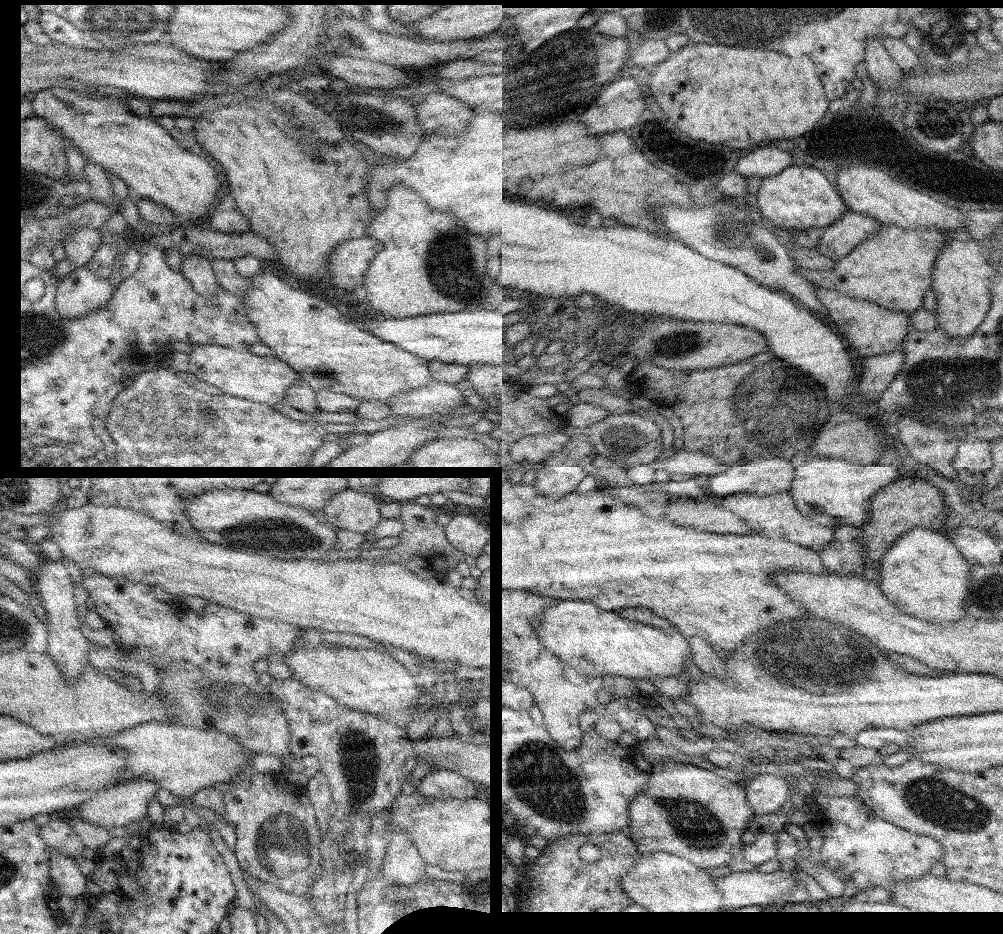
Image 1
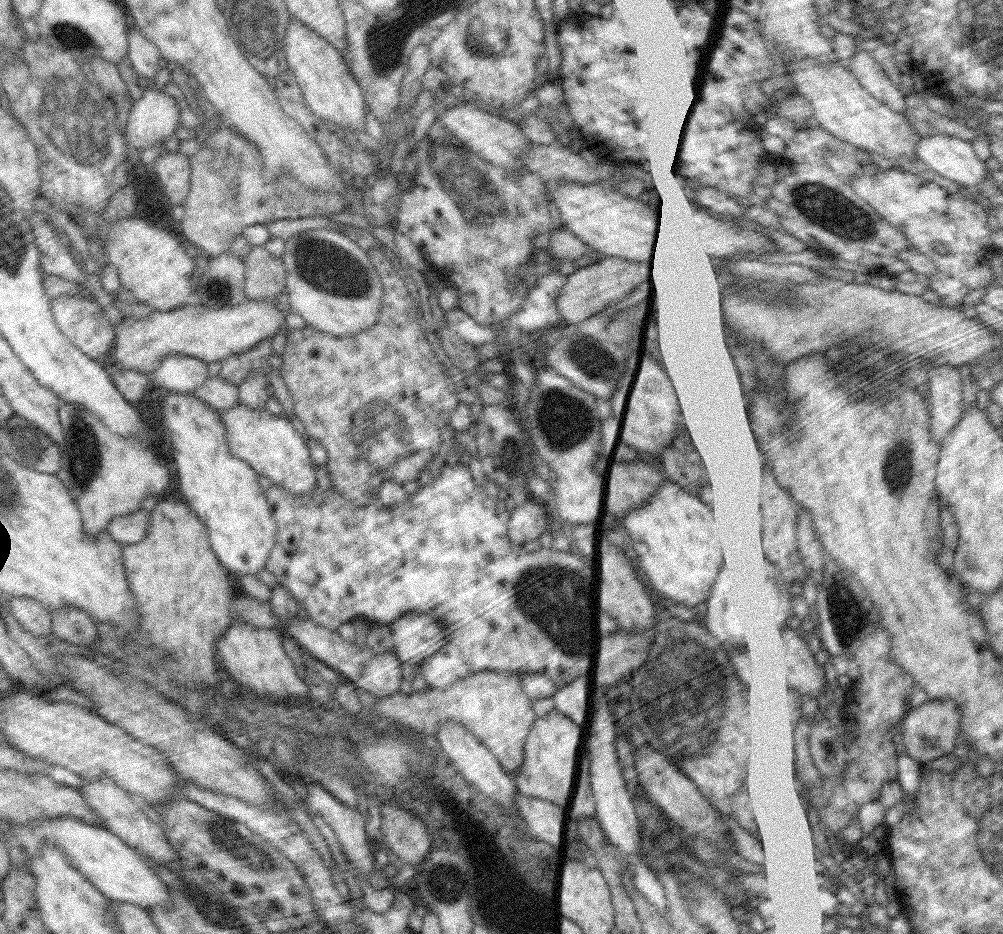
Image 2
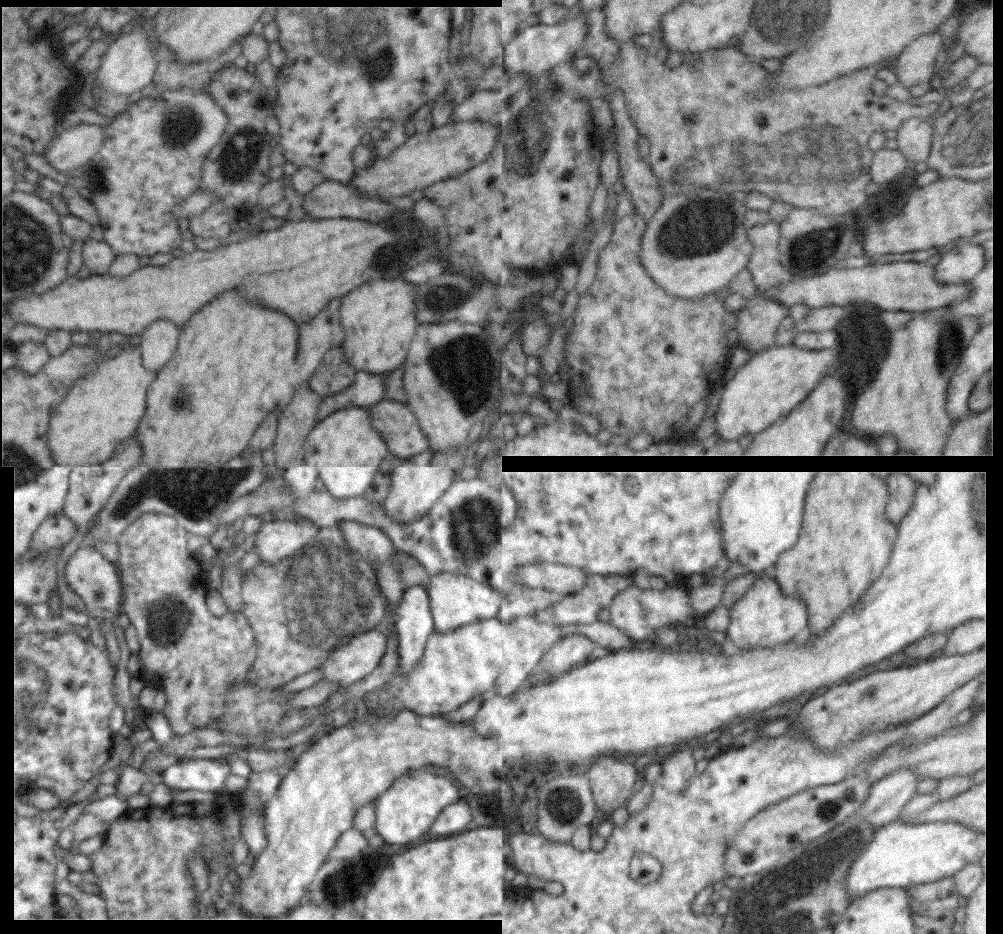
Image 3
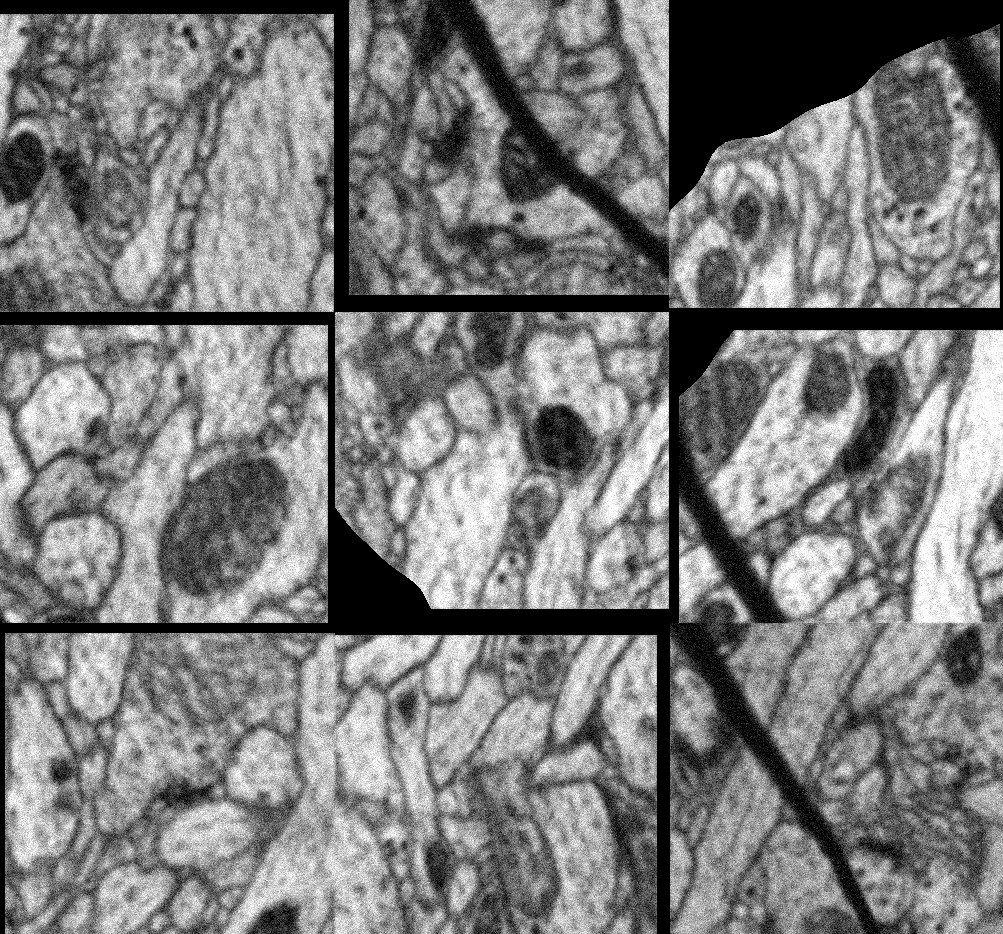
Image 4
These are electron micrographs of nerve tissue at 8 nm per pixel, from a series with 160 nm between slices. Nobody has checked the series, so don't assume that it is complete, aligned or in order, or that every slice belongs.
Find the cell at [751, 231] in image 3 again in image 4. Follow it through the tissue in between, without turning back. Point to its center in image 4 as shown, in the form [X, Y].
[186, 905]

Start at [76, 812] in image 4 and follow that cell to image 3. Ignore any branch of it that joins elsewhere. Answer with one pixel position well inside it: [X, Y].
[760, 512]

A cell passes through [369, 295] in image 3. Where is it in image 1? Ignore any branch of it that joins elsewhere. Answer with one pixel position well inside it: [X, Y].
[925, 578]

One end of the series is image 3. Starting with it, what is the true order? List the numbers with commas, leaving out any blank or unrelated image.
3, 2, 1, 4

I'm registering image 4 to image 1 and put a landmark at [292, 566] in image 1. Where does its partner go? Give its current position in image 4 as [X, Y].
[282, 855]

